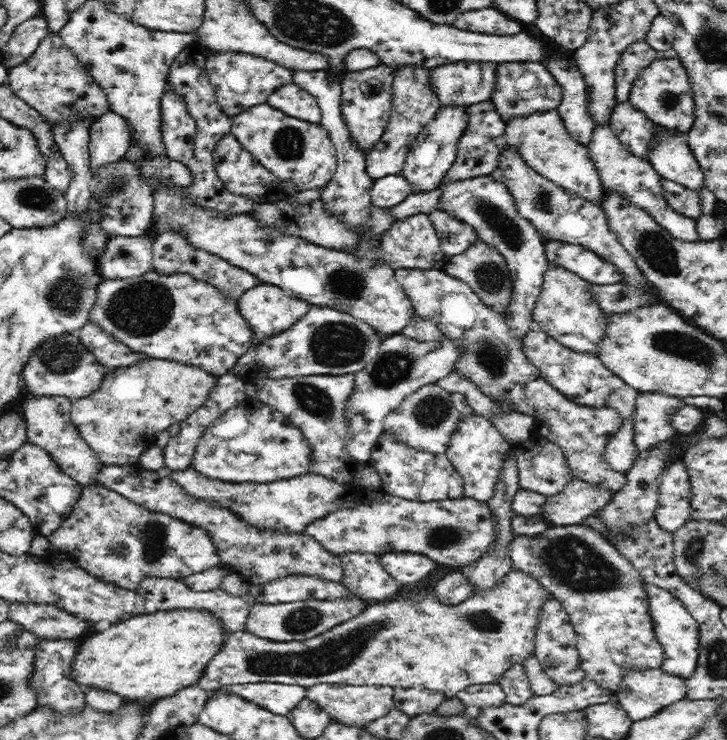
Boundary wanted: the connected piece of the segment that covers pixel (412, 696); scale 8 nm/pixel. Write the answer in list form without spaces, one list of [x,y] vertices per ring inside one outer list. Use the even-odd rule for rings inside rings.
[[[425,687],[396,688],[394,704],[409,717],[420,713],[431,713],[448,697],[444,692],[432,691]]]

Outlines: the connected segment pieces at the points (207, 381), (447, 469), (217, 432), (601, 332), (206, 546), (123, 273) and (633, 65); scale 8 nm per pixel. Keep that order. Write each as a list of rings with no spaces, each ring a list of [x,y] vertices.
[[[147,357],[132,366],[112,370],[96,394],[74,400],[71,404],[71,421],[100,464],[134,464],[140,453],[148,445],[154,444],[160,432],[174,422],[181,422],[198,408],[214,383],[215,377],[199,368],[172,360]]]
[[[383,430],[382,434],[371,446],[370,464],[374,465],[382,477],[383,490],[406,500],[430,502],[444,499],[459,499],[463,496],[463,478],[450,462],[445,453],[433,453],[430,451],[412,448],[408,443],[398,438],[392,431]]]
[[[246,397],[236,408],[227,410],[222,416],[200,433],[197,438],[189,467],[198,476],[210,480],[220,480],[232,483],[271,483],[278,479],[287,479],[307,472],[305,465],[309,461],[309,446],[303,439],[301,430],[290,422],[276,407],[270,406],[254,397]]]
[[[552,259],[547,262],[541,291],[533,308],[533,326],[573,352],[599,356],[608,338],[610,314],[598,301],[591,282]]]
[[[98,483],[80,489],[72,510],[50,536],[50,552],[68,558],[95,577],[108,578],[122,588],[136,586],[148,574],[181,580],[221,566],[215,540],[207,528],[134,504]]]
[[[108,236],[99,267],[103,279],[121,279],[148,272],[153,260],[152,241],[140,236]]]
[[[647,39],[632,43],[620,57],[616,66],[616,99],[618,103],[629,100],[634,80],[642,69],[660,58],[659,52],[650,46]]]

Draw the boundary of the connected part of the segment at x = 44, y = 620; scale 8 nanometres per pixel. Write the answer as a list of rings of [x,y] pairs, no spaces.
[[[14,601],[10,618],[43,639],[72,640],[88,630],[86,619],[48,602]]]

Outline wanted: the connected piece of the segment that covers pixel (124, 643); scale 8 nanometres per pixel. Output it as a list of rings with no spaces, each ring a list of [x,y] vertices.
[[[172,608],[125,617],[81,645],[74,662],[74,677],[80,684],[96,684],[110,688],[122,698],[142,698],[152,704],[202,679],[208,663],[226,642],[228,632],[224,626],[206,608]]]

